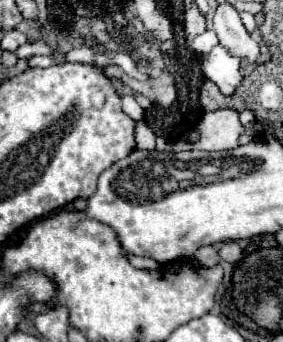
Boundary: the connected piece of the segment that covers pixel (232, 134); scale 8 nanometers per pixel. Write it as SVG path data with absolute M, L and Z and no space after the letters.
M216 110L204 114L198 124L200 138L194 144L178 142L174 144L174 152L182 150L206 150L206 152L224 152L238 146L238 136L244 132L238 122L236 110Z

